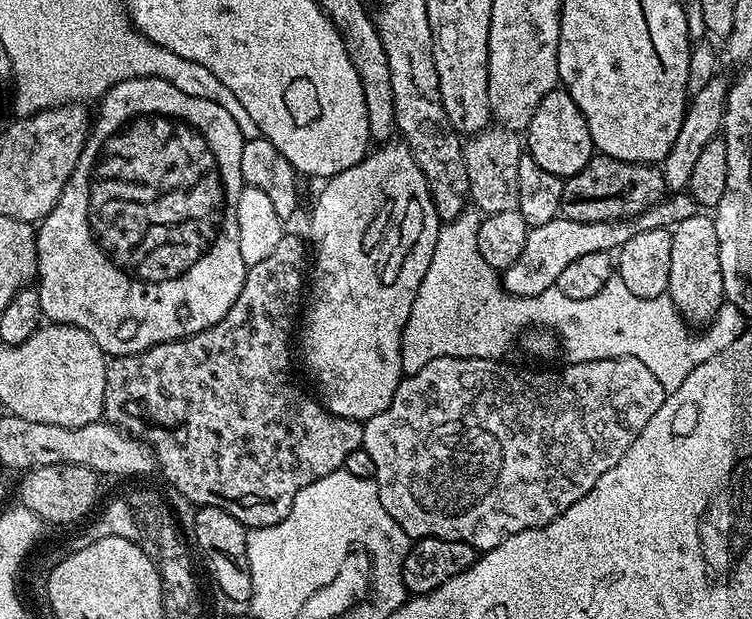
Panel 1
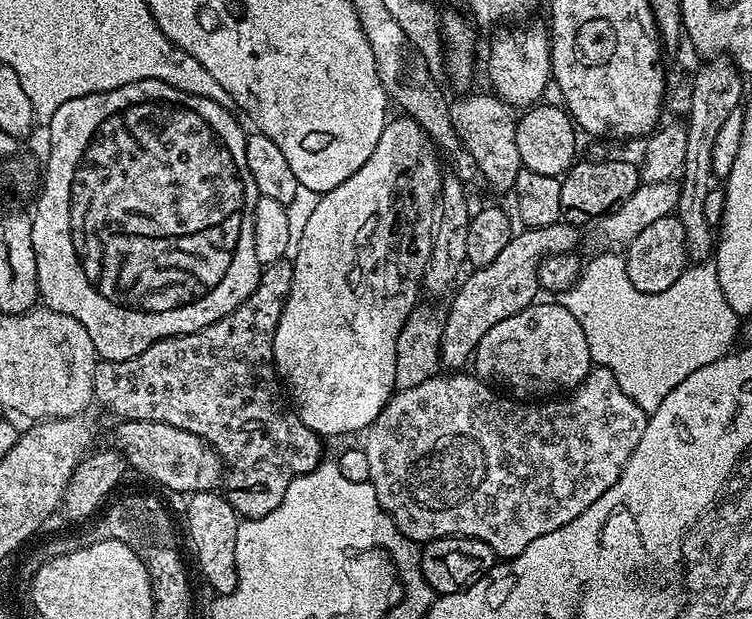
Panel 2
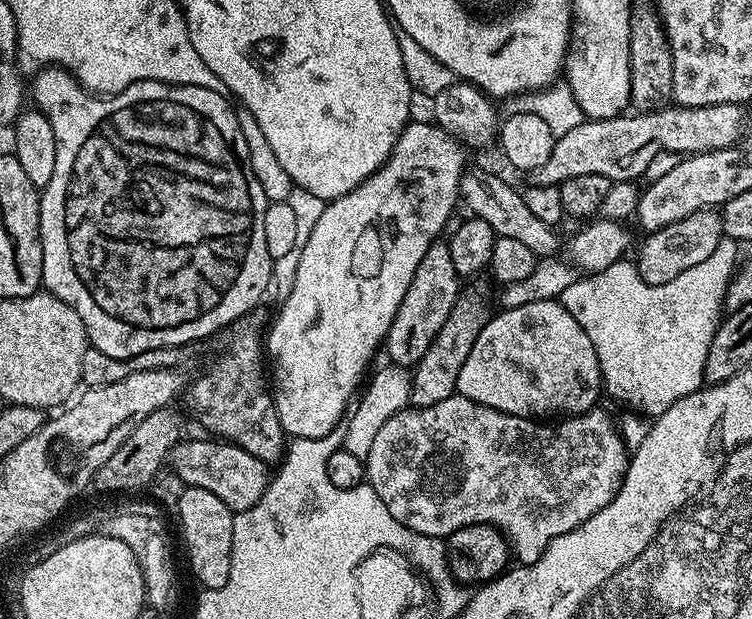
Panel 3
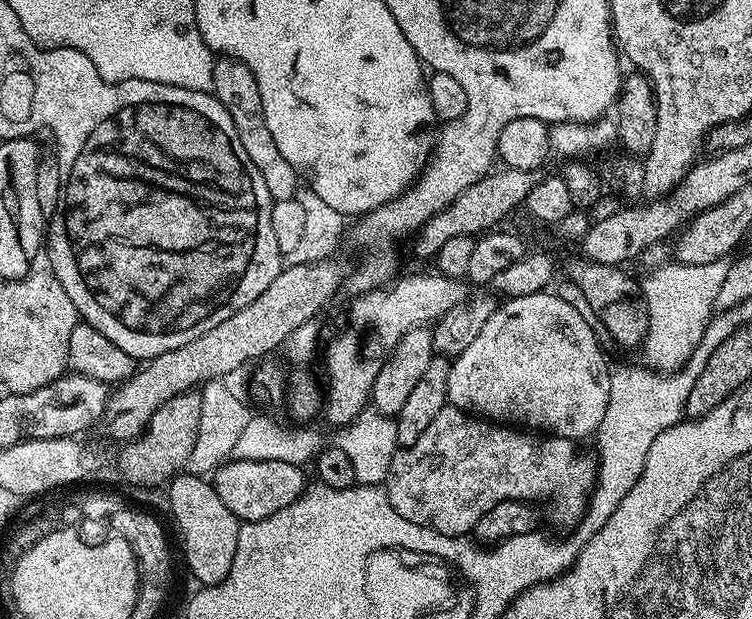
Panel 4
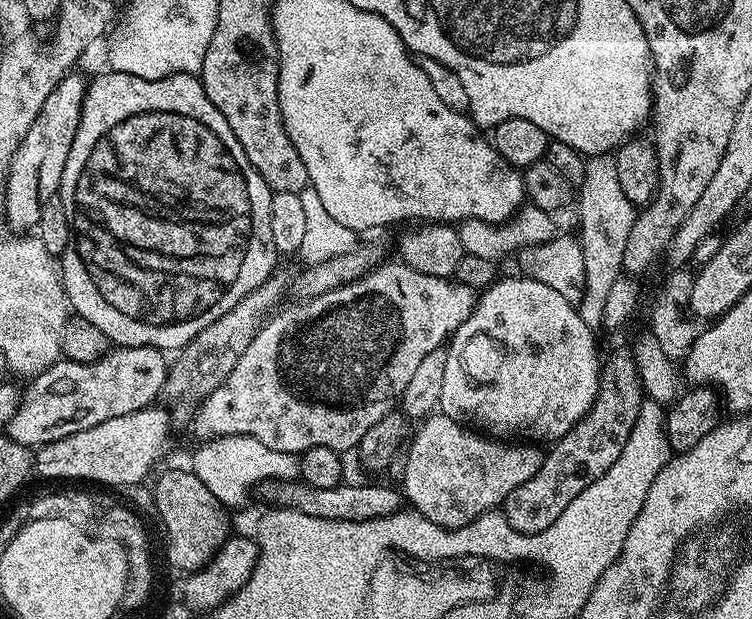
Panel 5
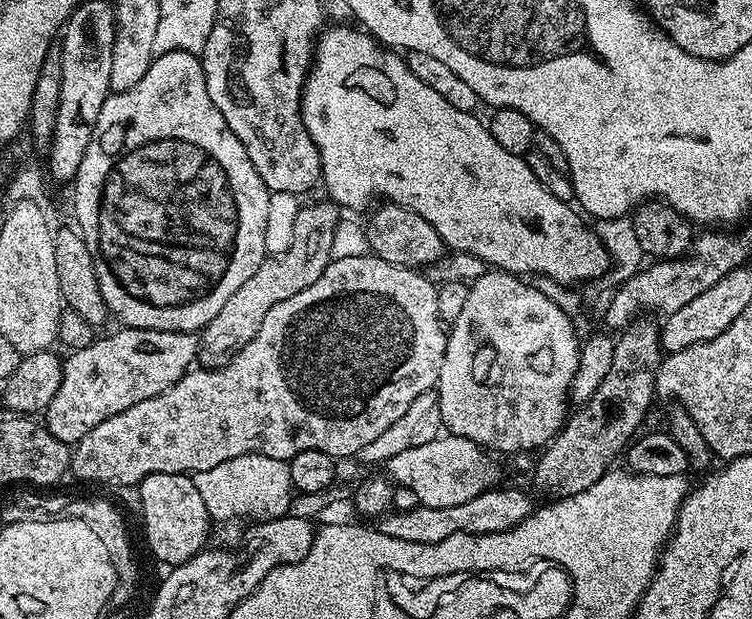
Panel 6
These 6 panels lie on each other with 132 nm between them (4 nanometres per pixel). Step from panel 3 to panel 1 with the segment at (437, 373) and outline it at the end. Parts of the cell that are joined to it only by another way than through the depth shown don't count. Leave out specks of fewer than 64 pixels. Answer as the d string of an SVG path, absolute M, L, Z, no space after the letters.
M682 191L665 197L654 206L648 207L642 214L634 215L630 219L584 223L561 216L556 217L543 226L529 229L518 260L503 271L503 286L514 296L537 296L543 290L555 287L558 276L566 270L567 264L574 262L575 259L587 254L617 251L643 231L671 229L678 222L699 215L699 212L699 204L694 202L694 198L687 191Z

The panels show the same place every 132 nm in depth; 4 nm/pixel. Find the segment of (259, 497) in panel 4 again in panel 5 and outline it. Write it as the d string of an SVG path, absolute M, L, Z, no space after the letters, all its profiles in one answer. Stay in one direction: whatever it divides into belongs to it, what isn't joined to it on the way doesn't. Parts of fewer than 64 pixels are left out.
M297 478L295 480L265 480L259 485L258 493L262 499L268 503L268 506L277 508L293 508L302 514L310 514L310 518L330 518L338 522L366 522L370 518L382 518L389 516L395 512L401 511L402 496L395 487L389 486L387 483L372 484L365 482L362 486L350 486L349 484L339 484L330 490L318 490L314 486L305 484L303 480Z

